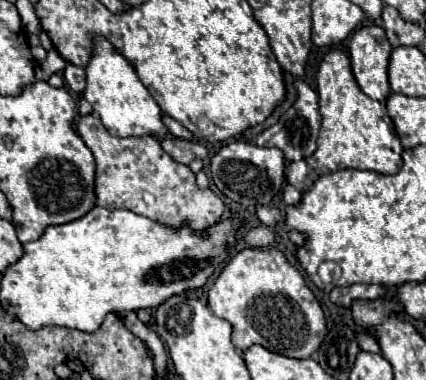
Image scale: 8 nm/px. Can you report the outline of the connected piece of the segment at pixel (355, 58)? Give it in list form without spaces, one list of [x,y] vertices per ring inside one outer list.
[[[367,24],[353,32],[349,42],[349,58],[355,80],[371,100],[377,100],[381,104],[385,104],[391,94],[387,80],[389,56],[391,44],[381,26]]]

